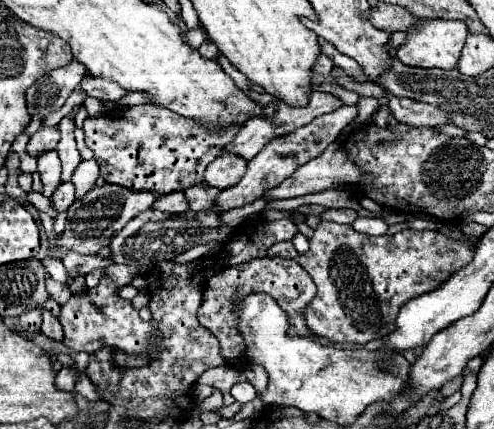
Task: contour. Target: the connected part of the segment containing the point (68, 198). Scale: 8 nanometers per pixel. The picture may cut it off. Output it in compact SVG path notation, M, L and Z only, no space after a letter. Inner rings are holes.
M71 181L61 183L57 187L57 191L51 195L51 201L53 201L53 205L55 205L57 211L69 209L69 205L75 201L75 185Z

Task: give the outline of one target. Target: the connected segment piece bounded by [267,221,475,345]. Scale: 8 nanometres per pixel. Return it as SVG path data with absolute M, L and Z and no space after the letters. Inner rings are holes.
M321 221L315 229L313 237L309 239L309 251L299 255L291 241L275 243L269 251L269 257L283 257L283 259L295 259L305 271L311 275L311 279L317 285L315 299L305 307L305 321L307 327L317 335L325 337L331 343L357 343L365 345L369 341L381 339L381 335L387 335L393 331L393 321L397 319L397 311L401 305L405 305L409 299L423 295L425 291L431 291L453 271L453 267L461 267L469 263L475 255L475 245L471 243L469 235L461 235L461 239L451 239L439 231L415 231L405 229L395 235L381 235L371 237L357 233L351 225L341 225L333 221Z

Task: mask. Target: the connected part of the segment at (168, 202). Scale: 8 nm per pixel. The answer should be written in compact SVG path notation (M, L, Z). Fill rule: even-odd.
M175 191L175 193L169 193L169 195L161 195L153 203L153 207L159 209L159 211L163 211L163 213L171 213L171 215L189 211L189 203L187 203L187 197L183 195L183 191Z

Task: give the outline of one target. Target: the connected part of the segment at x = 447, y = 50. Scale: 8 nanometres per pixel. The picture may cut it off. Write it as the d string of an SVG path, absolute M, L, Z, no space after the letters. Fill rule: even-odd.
M421 19L417 21L413 27L409 27L409 31L405 31L407 41L403 45L399 45L395 57L403 63L409 63L413 67L425 67L425 69L455 69L465 37L467 37L467 27L461 21L445 21L445 19ZM417 51L417 53L415 53ZM411 55L411 57L409 57Z

